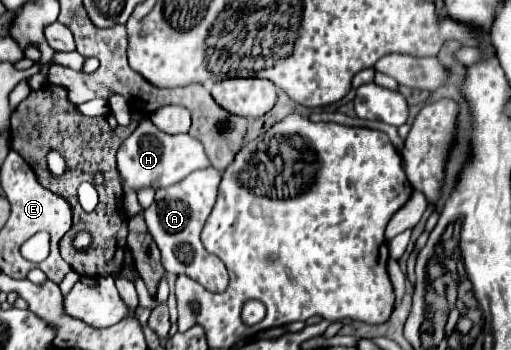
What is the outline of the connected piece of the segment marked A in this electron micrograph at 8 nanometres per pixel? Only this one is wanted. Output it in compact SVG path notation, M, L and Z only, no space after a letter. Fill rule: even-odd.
M214 167L198 169L190 173L184 181L166 189L158 189L154 203L144 211L148 231L152 239L156 241L156 245L160 247L162 265L166 273L186 275L198 281L204 289L214 293L220 293L226 289L228 273L226 273L226 265L222 265L218 257L214 257L212 253L204 249L200 241L200 233L216 203L216 191L218 191L220 179L222 179L222 173ZM184 247L192 247L192 249L184 249Z

